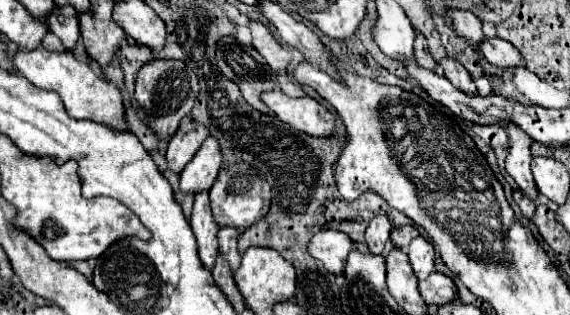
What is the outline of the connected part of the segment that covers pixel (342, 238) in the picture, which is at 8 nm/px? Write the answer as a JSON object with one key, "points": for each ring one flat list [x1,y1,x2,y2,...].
{"points":[[335,230,317,232,309,244,311,256,315,260,319,260,335,276,343,276,345,260,353,248,355,248,355,244,351,242,351,238,347,238,347,234,343,234,343,232,335,232]]}

